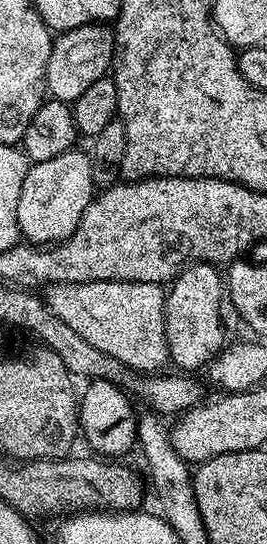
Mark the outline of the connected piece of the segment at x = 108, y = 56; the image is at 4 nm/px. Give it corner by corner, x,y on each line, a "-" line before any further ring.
90,22
87,26
64,30
52,41
49,64
46,65
48,93
56,100
72,103
94,80
112,69
115,57
115,35
107,24

